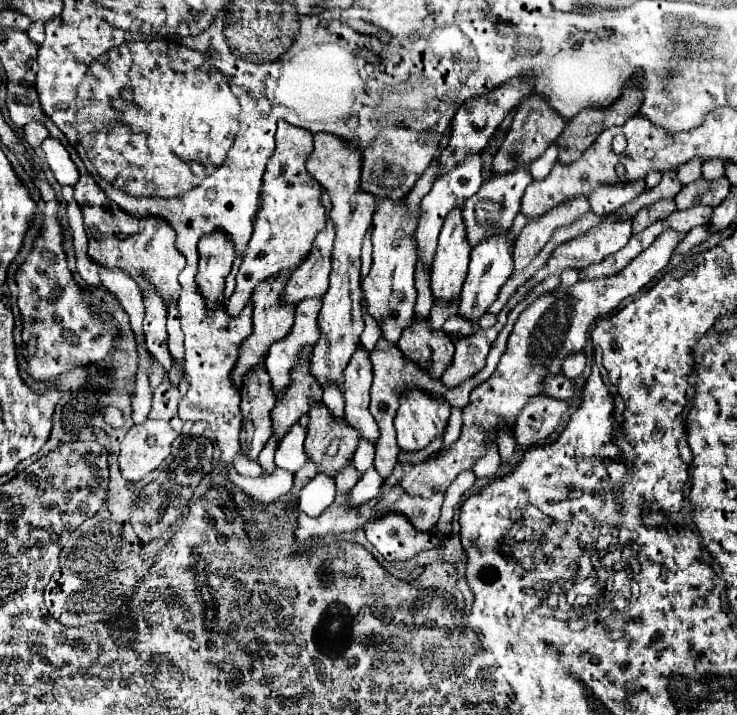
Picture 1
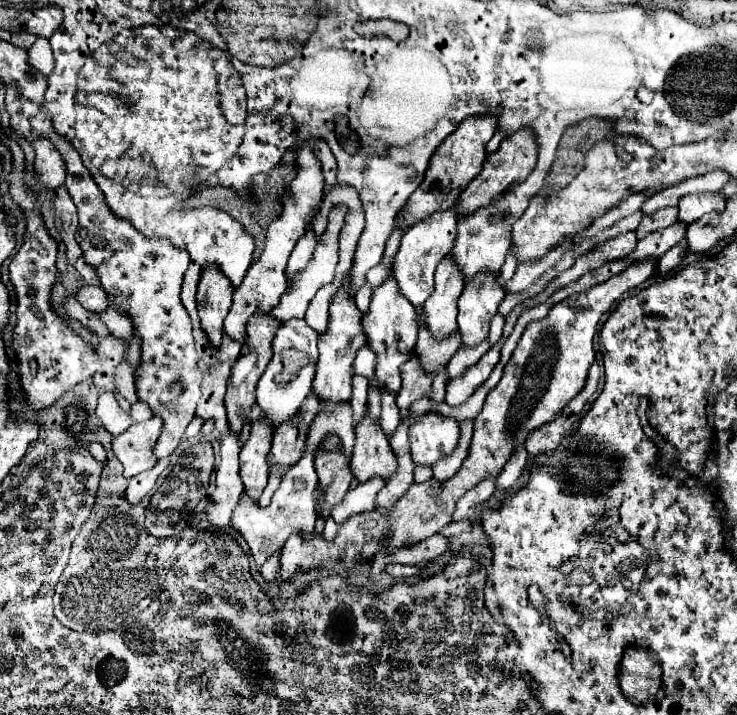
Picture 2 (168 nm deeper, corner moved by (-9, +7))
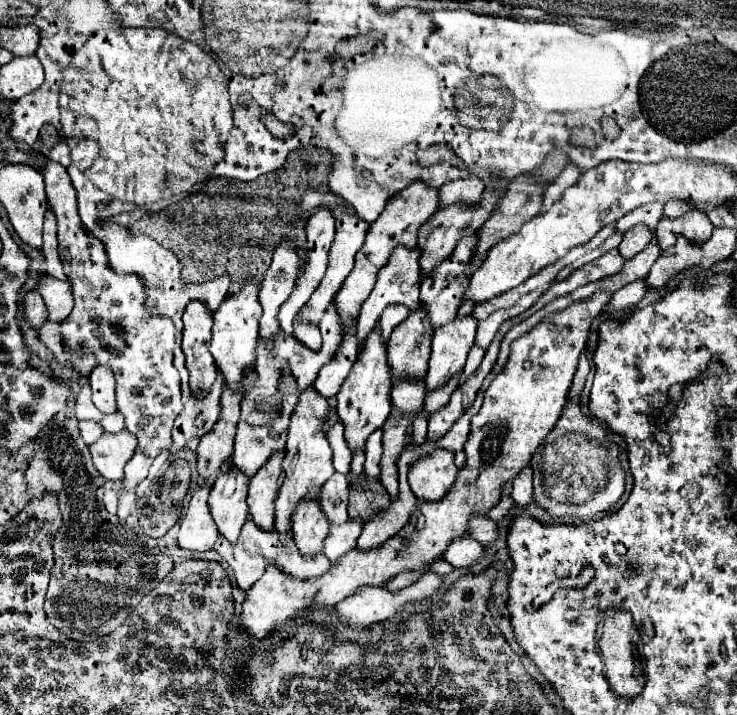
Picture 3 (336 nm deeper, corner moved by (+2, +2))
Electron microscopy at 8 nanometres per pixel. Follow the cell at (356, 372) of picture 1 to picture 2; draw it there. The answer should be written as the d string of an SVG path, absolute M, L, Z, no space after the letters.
M367 415L355 429L355 449L351 457L351 471L359 483L373 477L381 477L385 483L395 475L397 457L391 451L387 437L379 431L379 423L373 423Z

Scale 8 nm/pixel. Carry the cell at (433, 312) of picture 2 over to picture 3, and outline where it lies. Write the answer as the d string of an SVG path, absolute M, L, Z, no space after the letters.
M424 308L410 312L410 316L400 322L388 340L388 362L392 366L394 378L422 378L428 370L432 328L424 320Z

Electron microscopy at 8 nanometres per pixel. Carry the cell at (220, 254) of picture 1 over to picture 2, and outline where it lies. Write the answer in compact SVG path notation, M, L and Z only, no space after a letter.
M215 267L203 271L203 277L199 281L197 289L199 321L201 329L207 333L211 347L221 345L223 319L231 309L231 297L233 297L233 287L229 283L231 281Z

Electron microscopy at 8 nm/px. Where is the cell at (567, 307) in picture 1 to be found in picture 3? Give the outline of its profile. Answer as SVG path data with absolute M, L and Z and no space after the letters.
M596 292L596 296L590 296L588 300L576 300L576 304L568 306L564 312L554 312L536 324L532 332L512 342L512 356L508 358L504 372L494 376L484 394L480 412L472 418L470 436L464 446L466 464L458 470L456 484L444 498L442 520L428 520L418 510L392 540L370 550L360 550L356 546L340 556L338 562L316 580L292 580L288 572L280 572L276 564L270 564L264 576L248 590L242 606L242 628L256 638L264 638L274 632L282 620L296 618L298 610L312 604L334 606L364 584L384 586L386 580L404 570L418 570L428 562L442 558L446 546L454 538L466 536L468 516L476 512L486 514L488 508L498 504L502 484L514 480L554 428L566 404L566 394L576 374L580 354L586 348L590 324L598 318L610 298L612 292Z

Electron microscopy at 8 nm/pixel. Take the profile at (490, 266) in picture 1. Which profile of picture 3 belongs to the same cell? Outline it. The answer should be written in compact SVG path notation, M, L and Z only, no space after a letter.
M456 316L452 322L438 328L432 338L430 368L426 372L426 388L434 390L464 368L466 356L474 346L478 320L470 316Z

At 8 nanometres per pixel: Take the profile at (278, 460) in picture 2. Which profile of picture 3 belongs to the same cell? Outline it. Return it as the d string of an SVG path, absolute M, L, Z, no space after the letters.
M276 452L268 464L264 464L250 480L248 506L252 520L262 530L272 530L274 526L274 500L278 496L278 478L282 474L284 452Z

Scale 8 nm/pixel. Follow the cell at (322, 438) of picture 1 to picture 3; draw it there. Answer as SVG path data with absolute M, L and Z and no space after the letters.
M320 498L312 504L300 504L296 516L292 516L292 532L296 536L296 546L304 556L314 556L322 552L322 542L328 536L330 522L324 520L324 510Z

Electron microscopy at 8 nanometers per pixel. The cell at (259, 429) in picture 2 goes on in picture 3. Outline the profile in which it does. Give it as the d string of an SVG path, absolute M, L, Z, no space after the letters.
M228 468L222 472L208 498L208 506L212 518L218 524L218 530L230 540L236 542L240 536L240 528L246 522L248 504L246 504L246 490L250 478L244 472L236 472L236 468Z

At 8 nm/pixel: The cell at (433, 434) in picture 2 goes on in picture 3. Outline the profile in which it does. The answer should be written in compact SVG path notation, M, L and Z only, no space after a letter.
M436 448L412 464L408 482L418 500L440 500L456 480L456 472L454 454L446 452L446 448Z

